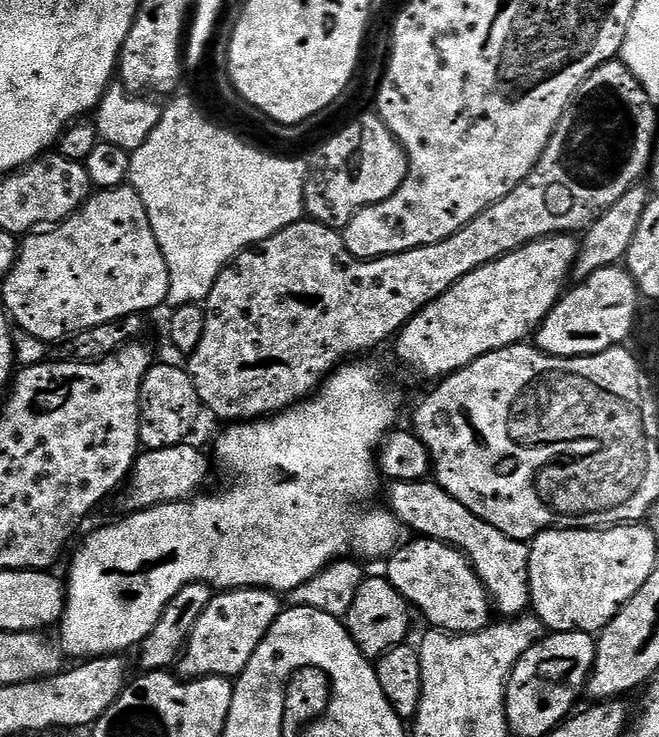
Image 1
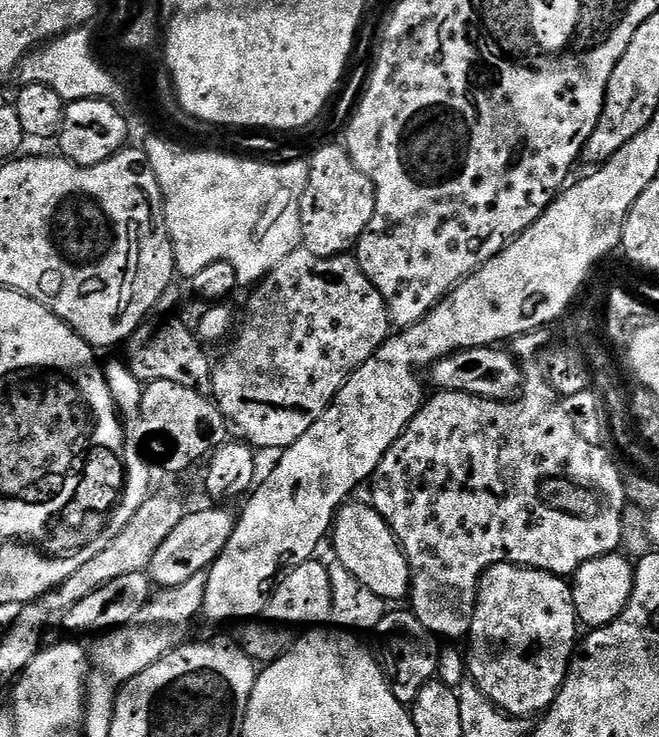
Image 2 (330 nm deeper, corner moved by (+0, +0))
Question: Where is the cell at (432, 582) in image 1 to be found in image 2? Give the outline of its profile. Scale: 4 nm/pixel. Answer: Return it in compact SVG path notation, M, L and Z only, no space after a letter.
M345 502L340 505L340 511L336 513L330 533L330 544L336 551L335 563L346 566L362 586L374 590L385 602L400 600L409 595L412 587L412 575L406 554L396 541L396 535L390 530L390 526L378 514L371 503L352 504Z

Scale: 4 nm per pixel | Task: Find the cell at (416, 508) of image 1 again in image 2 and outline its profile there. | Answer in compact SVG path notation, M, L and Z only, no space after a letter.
M499 564L493 568L487 568L484 571L483 578L480 579L479 588L476 589L476 609L474 610L474 618L470 622L470 630L466 637L466 645L468 644L468 672L472 675L469 676L471 683L477 684L482 690L482 694L486 694L486 698L490 698L490 702L494 702L509 716L532 718L535 717L535 712L537 714L547 712L566 678L569 663L577 651L578 636L576 640L576 628L578 629L578 621L574 610L572 585L565 577L555 576L537 568L522 568L519 564Z

